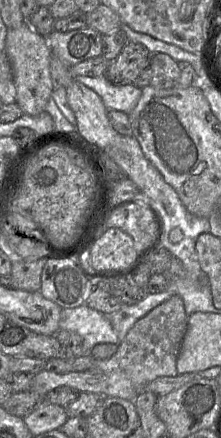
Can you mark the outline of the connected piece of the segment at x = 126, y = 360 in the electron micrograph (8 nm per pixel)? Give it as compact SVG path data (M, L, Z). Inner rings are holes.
M179 295L153 308L140 318L118 344L118 349L108 359L95 359L92 366L82 372L56 374L42 370L32 378L30 390L42 400L51 390L68 386L78 392L90 392L102 397L119 397L134 401L145 386L159 377L178 375L177 358L187 330L188 315Z

